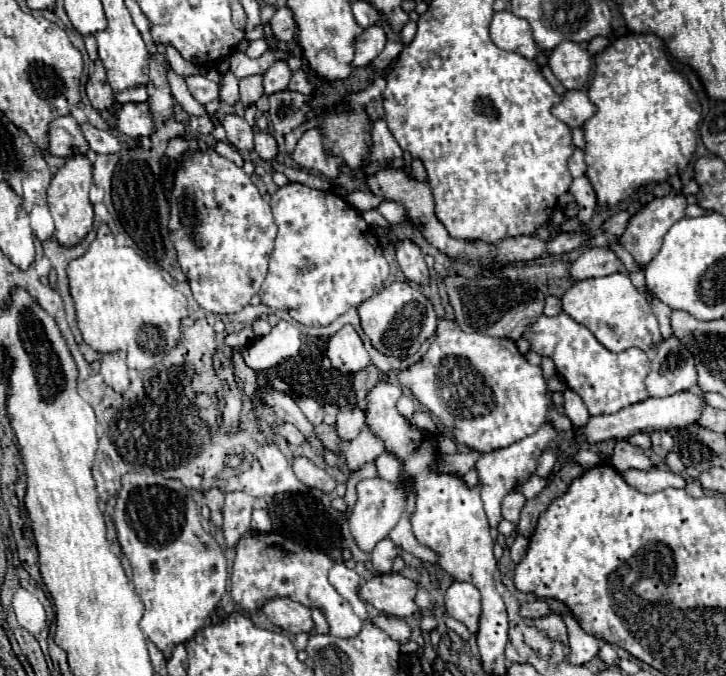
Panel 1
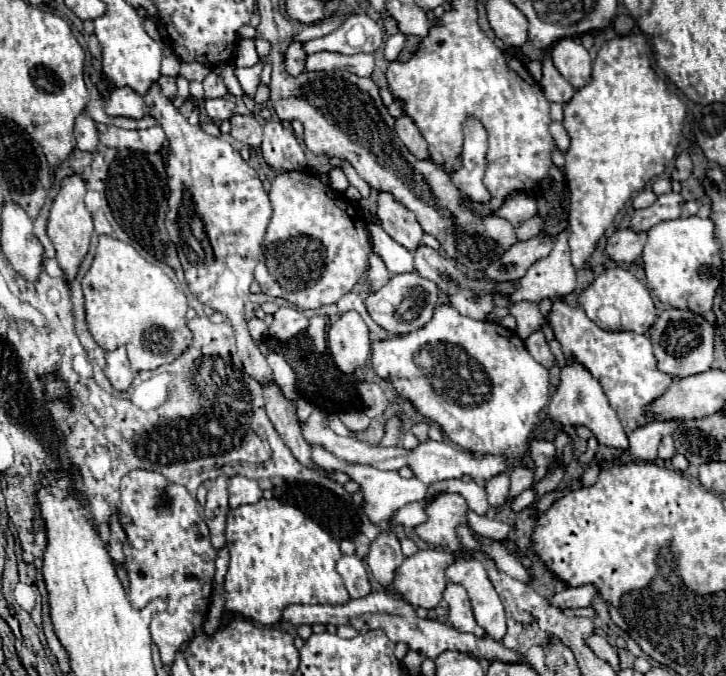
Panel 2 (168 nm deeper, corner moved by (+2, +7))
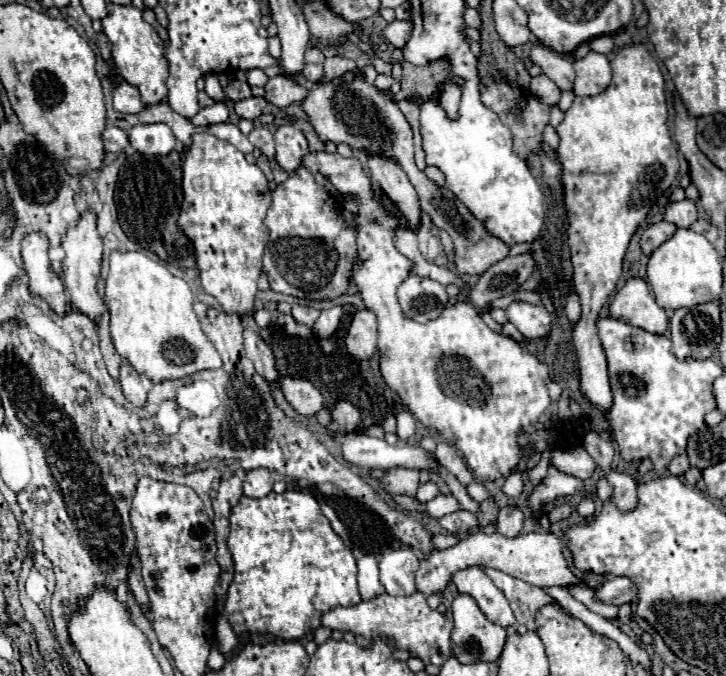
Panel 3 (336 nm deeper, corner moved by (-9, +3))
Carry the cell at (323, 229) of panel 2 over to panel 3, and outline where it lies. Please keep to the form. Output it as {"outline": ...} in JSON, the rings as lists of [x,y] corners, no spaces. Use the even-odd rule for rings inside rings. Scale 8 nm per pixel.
{"outline":[[[298,167],[294,175],[290,175],[272,191],[272,205],[266,215],[266,225],[270,229],[266,253],[274,263],[274,271],[266,273],[274,291],[300,299],[334,299],[346,293],[350,285],[350,271],[356,263],[356,229],[350,223],[338,219],[336,201],[316,183],[314,175],[306,167]]]}

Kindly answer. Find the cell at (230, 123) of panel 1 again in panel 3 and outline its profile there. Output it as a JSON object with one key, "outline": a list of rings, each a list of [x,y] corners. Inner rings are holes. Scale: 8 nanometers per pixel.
{"outline":[[[256,125],[256,127],[252,129],[252,133],[248,135],[248,139],[250,139],[250,143],[252,143],[256,149],[262,151],[262,155],[266,155],[268,159],[274,157],[274,135],[272,135],[266,127]]]}

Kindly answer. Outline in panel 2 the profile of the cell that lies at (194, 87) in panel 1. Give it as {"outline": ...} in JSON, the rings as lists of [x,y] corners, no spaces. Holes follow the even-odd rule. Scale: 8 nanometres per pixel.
{"outline":[[[209,73],[209,75],[203,79],[203,89],[205,89],[205,93],[207,93],[209,99],[211,99],[211,97],[223,97],[223,95],[227,95],[227,89],[225,89],[221,77],[215,75],[215,73]]]}

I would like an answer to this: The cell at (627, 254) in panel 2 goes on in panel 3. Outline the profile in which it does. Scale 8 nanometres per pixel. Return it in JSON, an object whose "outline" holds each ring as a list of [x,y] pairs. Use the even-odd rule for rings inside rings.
{"outline":[[[668,221],[654,223],[652,227],[648,227],[648,229],[642,233],[642,239],[640,239],[642,251],[644,251],[646,255],[650,255],[656,247],[660,247],[666,239],[670,239],[676,229],[678,229],[678,227],[672,225],[672,223],[668,223]]]}

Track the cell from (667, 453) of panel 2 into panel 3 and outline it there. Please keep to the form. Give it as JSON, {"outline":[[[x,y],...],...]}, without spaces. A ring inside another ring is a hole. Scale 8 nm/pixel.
{"outline":[[[678,455],[678,457],[674,457],[672,459],[672,463],[670,463],[670,467],[668,467],[668,471],[672,473],[672,475],[676,475],[676,477],[680,477],[680,475],[684,475],[686,471],[688,471],[688,457],[686,455]]]}

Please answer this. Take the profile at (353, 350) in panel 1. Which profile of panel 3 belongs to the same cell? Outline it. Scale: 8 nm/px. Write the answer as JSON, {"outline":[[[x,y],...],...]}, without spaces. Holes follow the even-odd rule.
{"outline":[[[368,309],[358,311],[344,339],[348,353],[356,359],[370,359],[376,351],[376,335],[376,315]]]}

